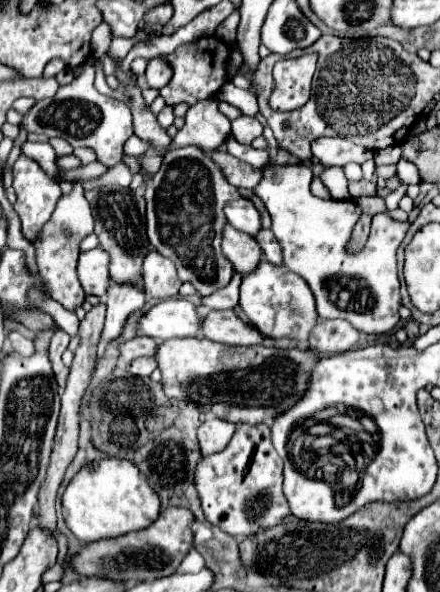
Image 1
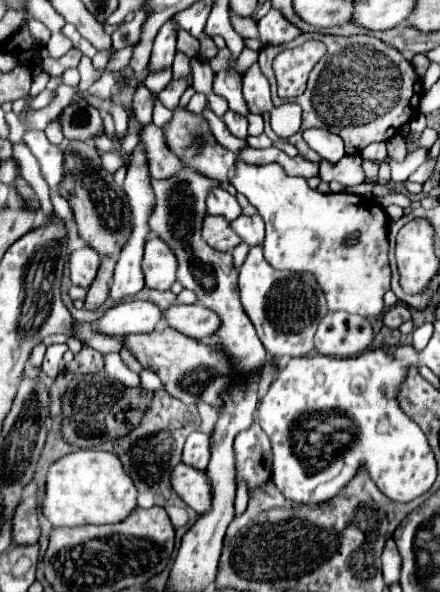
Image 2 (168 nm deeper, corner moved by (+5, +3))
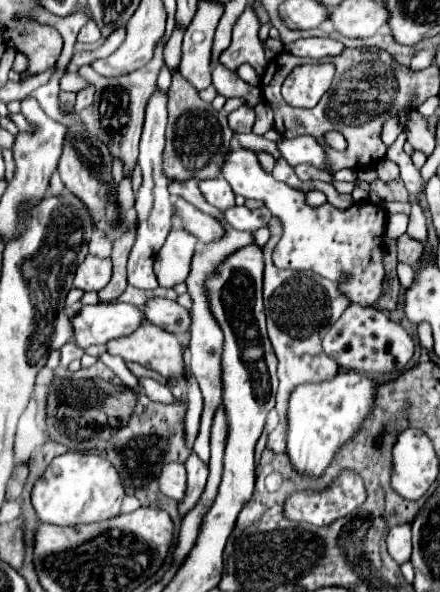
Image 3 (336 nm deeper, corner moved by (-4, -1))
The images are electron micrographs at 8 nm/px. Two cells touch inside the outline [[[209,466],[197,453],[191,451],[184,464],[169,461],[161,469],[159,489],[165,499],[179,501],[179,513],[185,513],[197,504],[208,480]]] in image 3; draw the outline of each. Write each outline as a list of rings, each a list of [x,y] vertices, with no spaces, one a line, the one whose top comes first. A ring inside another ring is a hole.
[[[191,451],[187,461],[184,463],[187,471],[187,490],[184,500],[179,501],[179,513],[185,517],[185,513],[197,504],[208,480],[209,466],[201,460],[197,453]]]
[[[169,461],[161,469],[159,489],[165,499],[184,500],[187,490],[187,471],[184,464]]]

